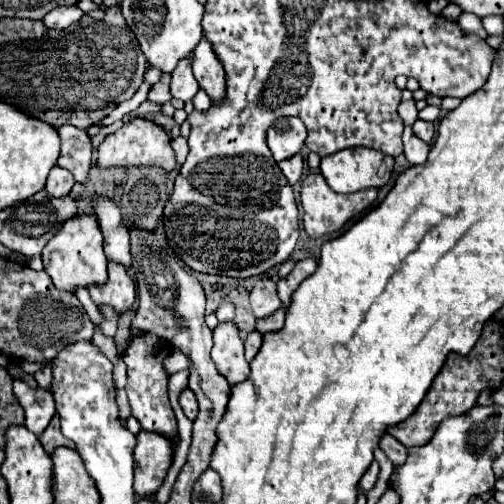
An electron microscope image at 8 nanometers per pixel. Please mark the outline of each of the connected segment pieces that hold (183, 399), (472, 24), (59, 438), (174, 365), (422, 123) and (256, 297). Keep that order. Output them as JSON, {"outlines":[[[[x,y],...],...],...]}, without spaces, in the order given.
{"outlines":[[[[185,388],[185,390],[181,392],[179,404],[181,404],[185,416],[187,416],[189,420],[195,420],[195,416],[197,416],[197,400],[195,400],[195,396],[193,396],[193,392],[191,392],[189,388]]],[[[463,12],[463,14],[459,16],[457,24],[459,24],[465,32],[469,32],[469,34],[477,34],[477,36],[481,36],[481,38],[487,38],[487,32],[485,32],[479,16],[473,16],[473,14]]],[[[55,414],[53,416],[53,420],[51,420],[51,424],[47,426],[47,430],[41,434],[41,444],[43,444],[43,448],[45,448],[45,452],[47,454],[51,454],[55,448],[59,448],[59,446],[69,446],[69,448],[75,448],[75,444],[69,440],[69,438],[65,438],[63,434],[61,434],[61,430],[59,430],[59,416]]],[[[173,350],[169,354],[169,358],[165,358],[165,370],[167,370],[167,374],[175,374],[179,370],[185,370],[187,366],[189,366],[189,360],[185,360],[185,354],[181,354],[177,350]]],[[[415,120],[413,132],[415,132],[423,142],[427,142],[427,144],[431,144],[433,138],[435,138],[435,126],[433,126],[433,122],[427,122],[427,120]]],[[[261,278],[255,282],[251,290],[251,310],[255,318],[265,318],[281,308],[281,300],[277,296],[277,284],[269,278]]]]}

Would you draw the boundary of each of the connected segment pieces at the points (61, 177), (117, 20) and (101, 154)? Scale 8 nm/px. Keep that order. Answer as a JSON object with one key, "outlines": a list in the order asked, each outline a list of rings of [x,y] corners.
{"outlines":[[[[55,166],[47,176],[45,190],[47,190],[49,196],[57,196],[59,198],[59,196],[67,196],[71,186],[73,186],[73,176],[65,168]]],[[[111,6],[111,8],[105,8],[105,16],[101,20],[105,26],[117,26],[117,28],[127,28],[123,16],[121,16],[121,10],[119,6]]],[[[133,118],[131,122],[123,124],[115,134],[105,136],[105,140],[97,148],[97,158],[101,168],[129,168],[129,166],[159,166],[165,172],[171,172],[177,162],[175,162],[175,152],[171,148],[171,138],[169,134],[155,122],[145,120],[145,118]]]]}

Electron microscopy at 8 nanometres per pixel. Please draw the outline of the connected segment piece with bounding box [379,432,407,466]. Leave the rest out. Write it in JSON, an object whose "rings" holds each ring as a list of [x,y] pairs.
{"rings":[[[383,434],[381,436],[381,442],[379,442],[379,448],[387,454],[387,458],[397,466],[397,464],[403,464],[405,462],[405,456],[407,456],[407,448],[401,444],[401,442],[397,442],[391,434]]]}

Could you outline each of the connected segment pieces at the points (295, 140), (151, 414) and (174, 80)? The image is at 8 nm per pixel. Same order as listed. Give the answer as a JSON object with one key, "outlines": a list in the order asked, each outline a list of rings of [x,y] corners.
{"outlines":[[[[279,118],[267,132],[267,144],[277,162],[301,152],[307,138],[307,128],[299,118]]],[[[135,336],[129,344],[129,348],[123,354],[123,360],[127,364],[127,398],[131,404],[131,416],[135,416],[141,424],[143,430],[157,432],[171,440],[173,446],[179,444],[179,434],[177,434],[177,418],[173,414],[173,408],[169,404],[167,396],[167,374],[163,370],[161,360],[169,354],[169,346],[163,346],[161,340],[149,338],[149,336]]],[[[189,58],[181,60],[171,74],[171,96],[177,100],[191,100],[199,90],[199,84],[189,68]]]]}

